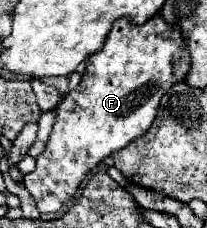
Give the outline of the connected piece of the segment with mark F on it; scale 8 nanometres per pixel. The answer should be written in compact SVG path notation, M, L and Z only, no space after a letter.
M152 16L148 22L134 26L126 18L114 22L114 28L110 30L110 36L98 54L90 56L86 62L86 70L82 74L82 82L66 94L62 104L58 106L56 122L52 128L52 134L48 138L46 150L36 160L34 172L24 176L24 186L36 200L36 206L40 212L56 212L62 208L78 190L80 182L88 172L92 172L106 156L110 156L116 150L122 150L128 146L136 136L146 132L150 124L154 122L156 108L164 92L186 78L186 72L190 68L190 56L186 52L186 42L182 40L178 30L172 30L162 16Z

